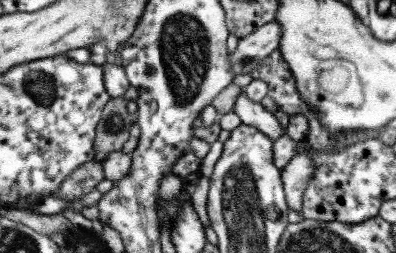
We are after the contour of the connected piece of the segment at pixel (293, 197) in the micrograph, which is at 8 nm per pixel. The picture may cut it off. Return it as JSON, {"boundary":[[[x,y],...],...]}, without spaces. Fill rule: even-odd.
{"boundary":[[[308,153],[295,155],[287,166],[281,170],[281,181],[286,198],[287,206],[301,214],[303,192],[309,186],[311,176],[315,174],[313,159]]]}

